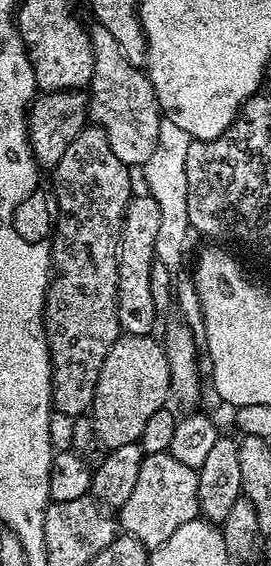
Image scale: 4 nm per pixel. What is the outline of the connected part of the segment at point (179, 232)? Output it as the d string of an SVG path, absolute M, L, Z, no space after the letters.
M168 118L160 122L158 147L142 167L147 192L158 203L161 210L158 240L154 243L156 260L165 264L172 274L179 274L180 264L184 261L184 248L188 245L189 226L189 191L186 180L186 154L191 137L182 127Z

